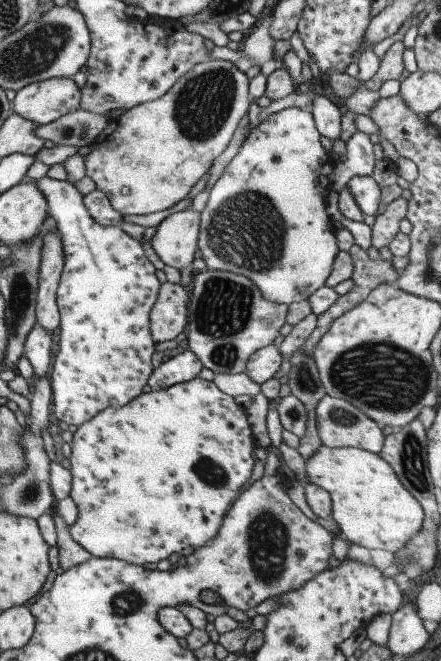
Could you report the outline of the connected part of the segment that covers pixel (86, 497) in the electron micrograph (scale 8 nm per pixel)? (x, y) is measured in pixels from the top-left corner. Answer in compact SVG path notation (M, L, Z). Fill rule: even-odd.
M200 376L192 380L166 387L162 390L153 390L149 393L140 393L127 405L120 408L108 407L100 411L87 423L81 424L73 434L70 454L70 474L72 483L70 496L77 504L79 515L76 522L69 528L70 536L80 543L80 546L89 552L92 557L110 557L123 560L133 565L154 567L157 562L168 558L174 552L192 546L195 550L204 546L217 535L221 527L222 519L226 516L231 504L238 496L238 490L246 484L254 468L255 438L252 434L252 427L248 422L247 412L244 407L238 406L234 397L222 392L214 381L204 380Z

